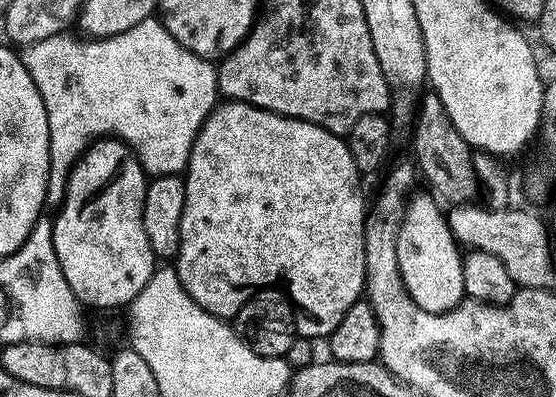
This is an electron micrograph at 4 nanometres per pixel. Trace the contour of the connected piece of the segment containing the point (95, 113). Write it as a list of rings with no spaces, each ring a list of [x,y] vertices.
[[[149,17],[115,37],[78,37],[62,32],[28,44],[19,52],[26,76],[33,80],[42,96],[49,122],[50,172],[45,204],[52,208],[63,201],[72,166],[82,157],[88,143],[100,138],[112,136],[125,142],[148,175],[180,175],[187,167],[197,132],[219,100],[214,63],[185,49],[160,19]]]

